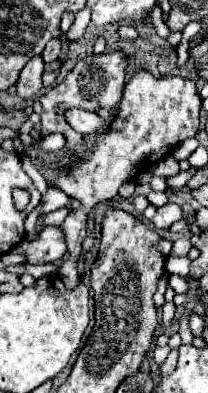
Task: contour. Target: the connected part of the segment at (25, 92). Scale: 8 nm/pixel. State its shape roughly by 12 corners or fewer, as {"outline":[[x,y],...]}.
{"outline":[[34,56],[22,70],[16,88],[22,100],[42,92],[42,56]]}

